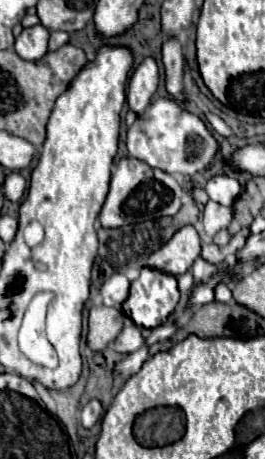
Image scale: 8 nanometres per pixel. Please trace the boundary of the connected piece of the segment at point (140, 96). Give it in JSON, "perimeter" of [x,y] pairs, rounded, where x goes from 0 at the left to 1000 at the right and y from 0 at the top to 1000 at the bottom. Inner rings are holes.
{"perimeter":[[[547,126],[487,174],[487,192],[479,192],[487,240],[502,240],[509,248],[540,248],[540,240],[570,222],[570,209],[592,196],[592,179],[600,179],[600,157],[585,131]]]}

